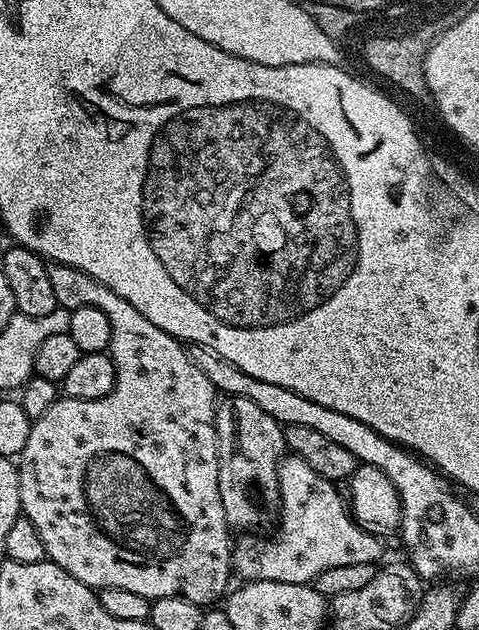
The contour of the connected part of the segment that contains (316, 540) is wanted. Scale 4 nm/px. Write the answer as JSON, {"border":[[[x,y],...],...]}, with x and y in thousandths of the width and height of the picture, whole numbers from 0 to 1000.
{"border":[[[612,724],[591,725],[580,738],[585,821],[570,843],[572,854],[541,867],[530,851],[507,852],[514,856],[505,860],[507,883],[526,897],[541,898],[541,919],[635,930],[653,925],[656,917],[685,902],[791,890],[789,884],[802,878],[800,856],[739,827],[706,778],[708,773],[668,756],[660,743],[643,743],[635,730]]]}

